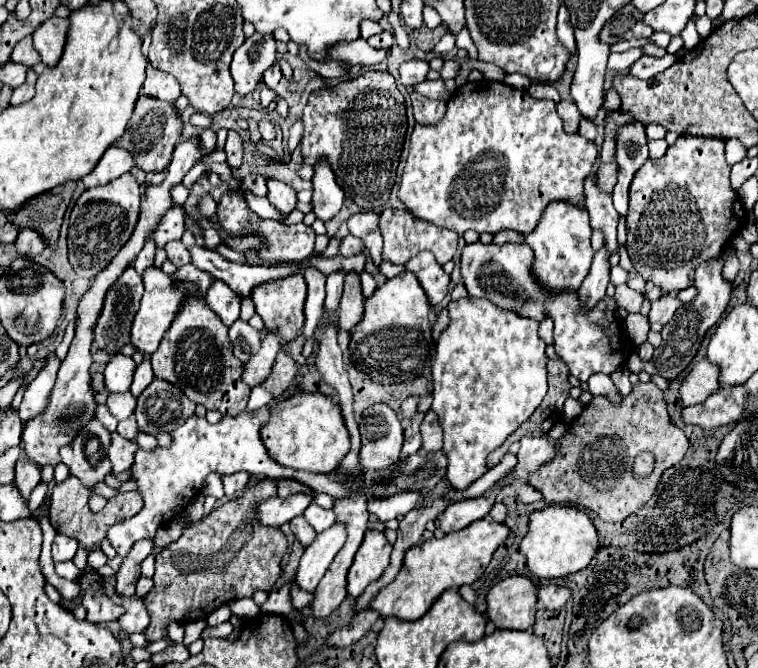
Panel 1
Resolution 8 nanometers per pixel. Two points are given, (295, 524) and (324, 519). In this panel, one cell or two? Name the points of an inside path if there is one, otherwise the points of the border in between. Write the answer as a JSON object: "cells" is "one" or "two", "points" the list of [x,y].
{"cells":"two","points":[[304,514],[306,521],[314,528],[314,531],[316,531],[317,534]]}

